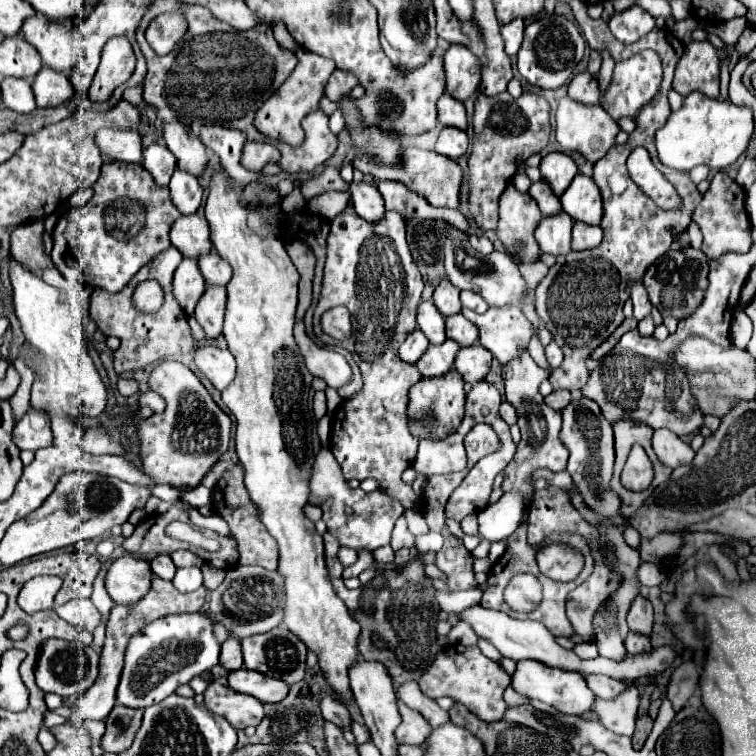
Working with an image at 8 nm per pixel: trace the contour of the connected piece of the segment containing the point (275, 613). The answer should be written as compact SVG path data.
M233 566L227 570L223 584L211 592L209 606L215 622L221 622L235 638L247 638L279 626L283 618L283 602L285 590L279 572L269 572L261 566Z

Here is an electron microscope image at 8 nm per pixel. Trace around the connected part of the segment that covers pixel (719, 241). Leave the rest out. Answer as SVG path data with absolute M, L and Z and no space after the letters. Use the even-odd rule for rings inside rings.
M717 172L711 178L711 186L693 214L693 222L697 222L703 232L703 252L709 258L717 258L725 252L747 252L753 244L751 224L745 210L745 192L725 172Z

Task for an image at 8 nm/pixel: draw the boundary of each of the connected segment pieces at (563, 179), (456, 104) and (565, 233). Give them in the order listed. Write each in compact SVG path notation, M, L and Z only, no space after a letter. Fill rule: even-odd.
M563 152L547 154L541 160L539 170L541 170L541 176L551 184L551 190L555 192L555 196L561 196L571 184L571 180L579 174L579 168L573 162L573 158Z
M443 94L437 102L437 112L439 112L439 124L443 126L455 126L465 130L467 128L467 118L465 118L465 106L461 100L455 100L451 94Z
M559 212L555 216L545 216L535 230L535 240L539 242L541 252L553 256L569 254L571 228L573 228L573 220L565 212Z

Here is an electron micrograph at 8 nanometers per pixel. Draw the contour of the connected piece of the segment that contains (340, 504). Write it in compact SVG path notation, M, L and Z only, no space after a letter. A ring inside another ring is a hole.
M325 446L315 458L315 470L311 476L311 496L309 504L315 504L323 510L323 522L327 524L327 530L339 538L341 546L353 548L353 550L377 550L391 540L391 530L395 520L405 512L399 500L387 496L383 490L375 492L363 492L361 488L353 490L349 488L347 480L341 474L341 466L337 464L331 450Z

